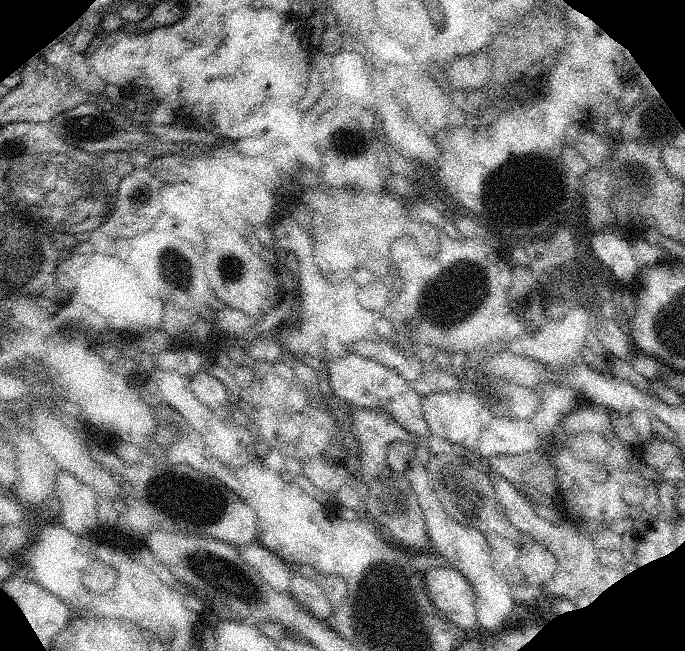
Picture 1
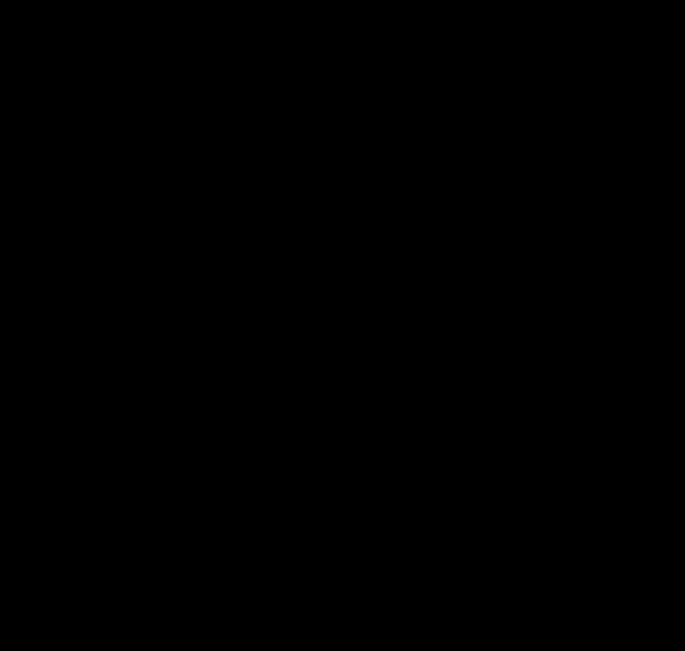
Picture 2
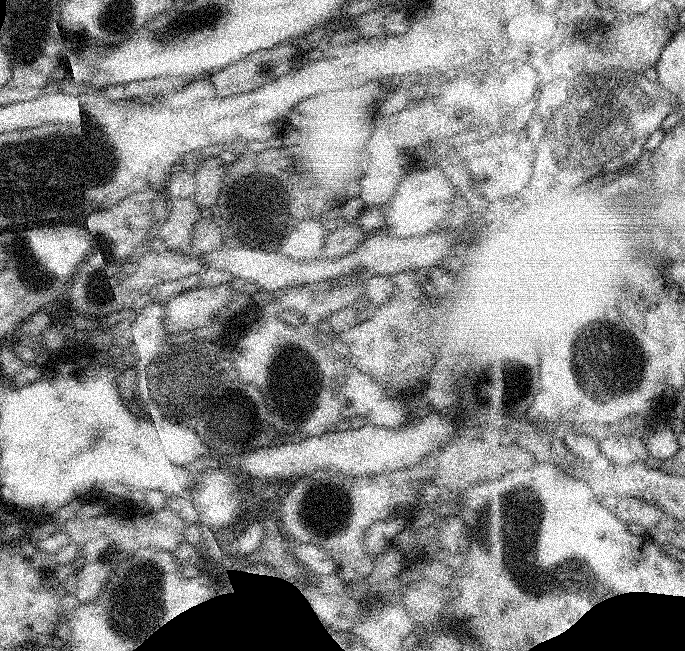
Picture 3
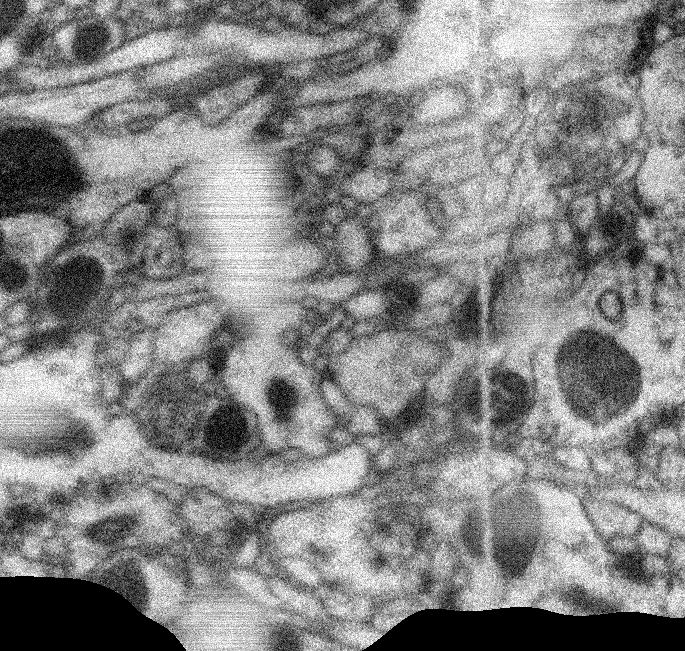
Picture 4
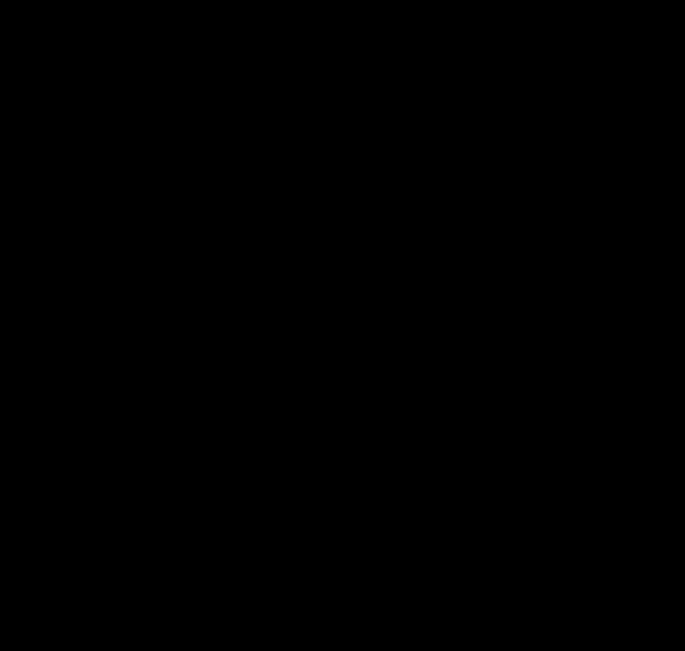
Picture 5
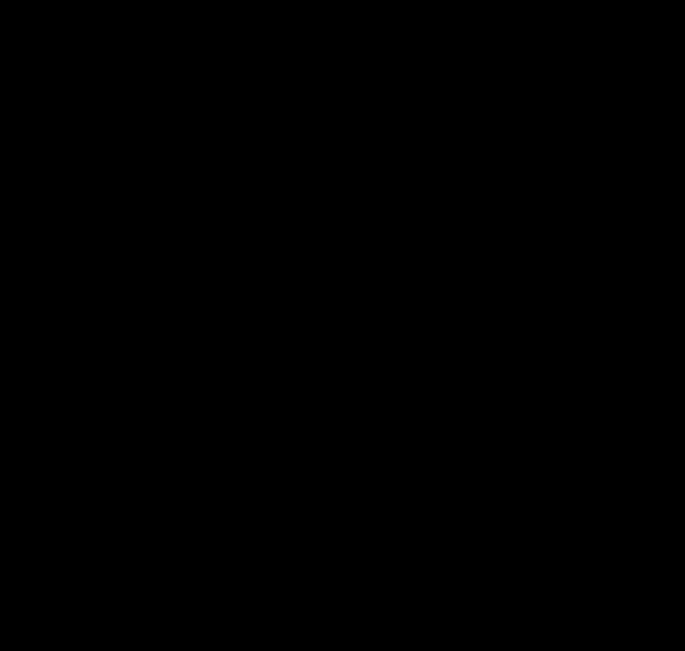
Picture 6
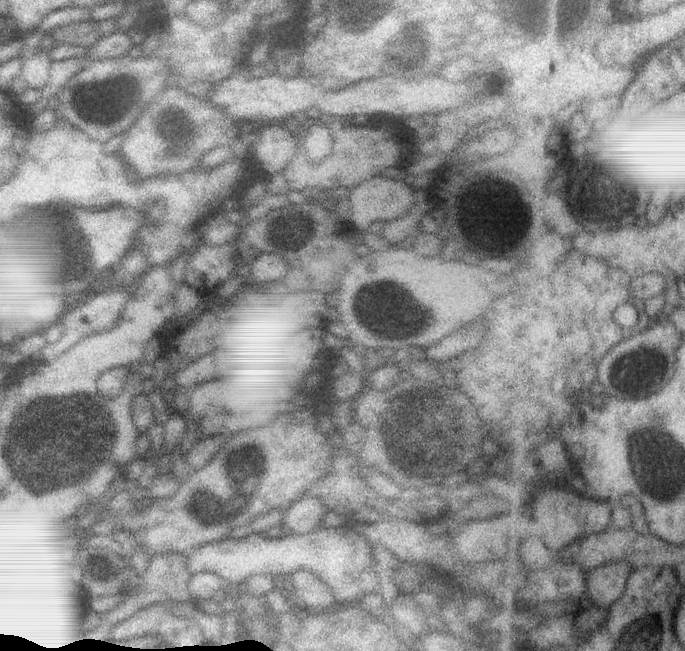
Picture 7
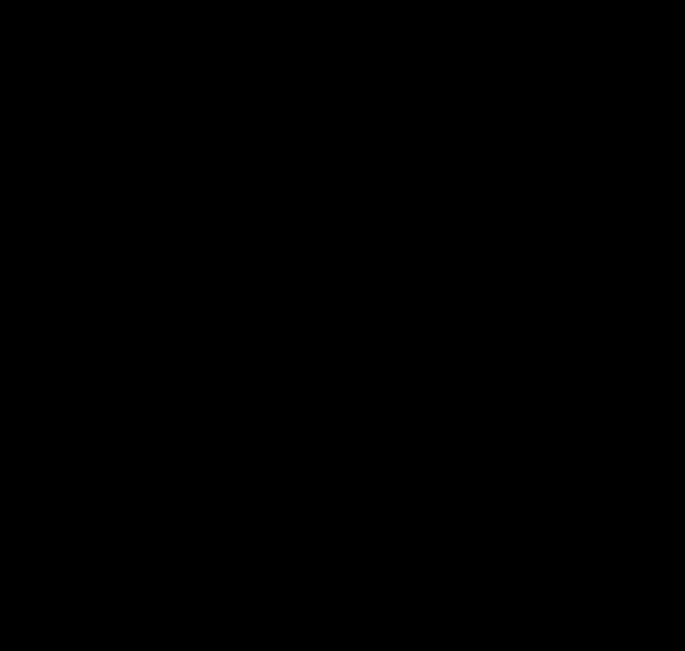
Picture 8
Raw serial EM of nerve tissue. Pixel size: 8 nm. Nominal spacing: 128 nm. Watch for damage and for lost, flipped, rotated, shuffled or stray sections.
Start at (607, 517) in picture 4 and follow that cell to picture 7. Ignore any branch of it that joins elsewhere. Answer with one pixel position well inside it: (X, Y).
(607, 584)

